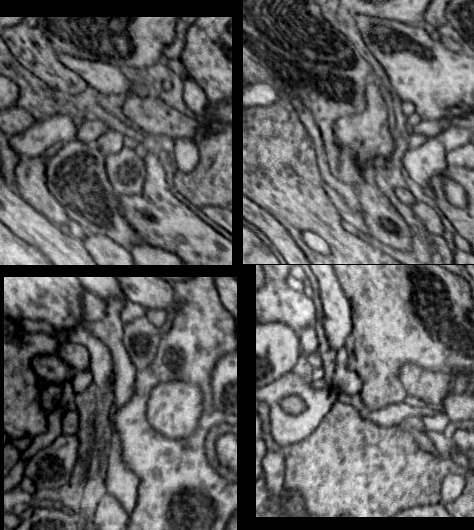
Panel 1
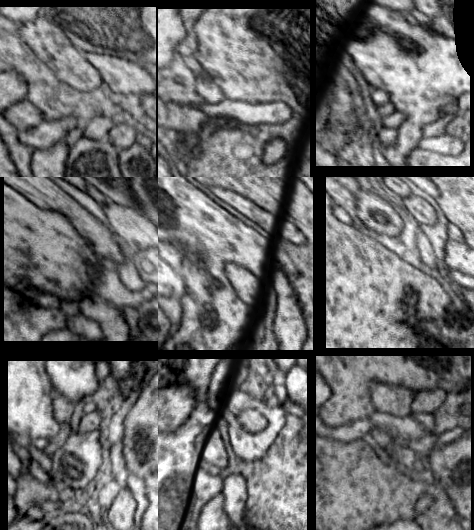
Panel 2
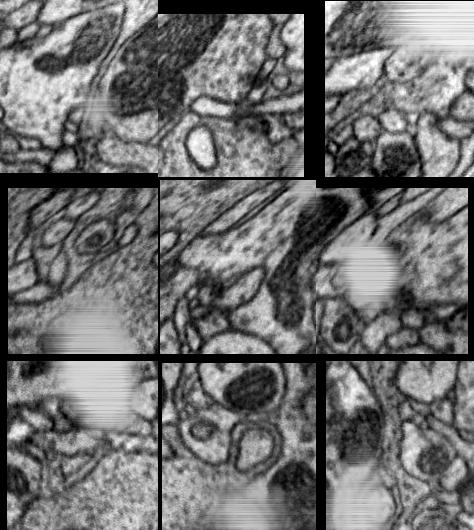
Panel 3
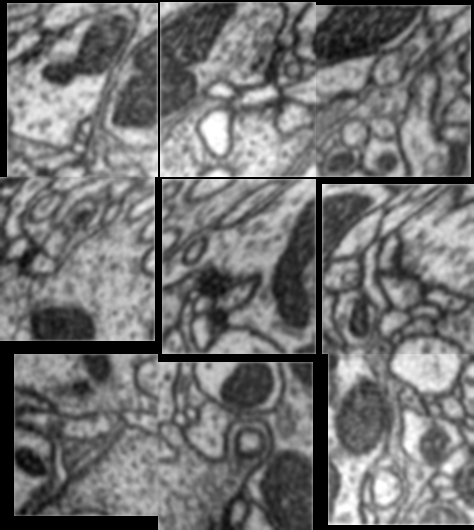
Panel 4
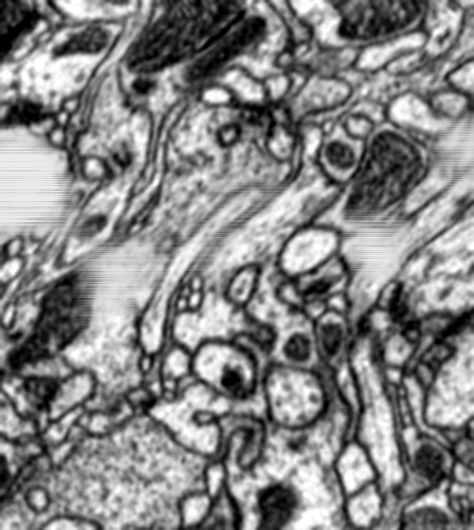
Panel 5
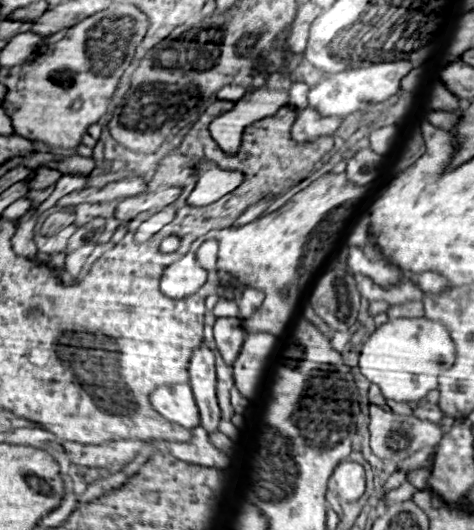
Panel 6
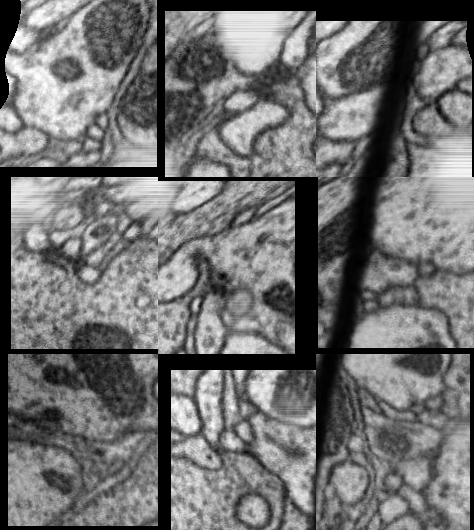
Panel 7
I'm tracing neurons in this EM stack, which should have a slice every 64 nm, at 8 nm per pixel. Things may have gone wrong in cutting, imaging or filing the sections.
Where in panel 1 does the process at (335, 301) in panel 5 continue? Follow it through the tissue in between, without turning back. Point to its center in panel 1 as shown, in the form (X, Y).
(130, 312)

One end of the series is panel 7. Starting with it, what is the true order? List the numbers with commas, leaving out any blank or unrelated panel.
7, 6, 4, 3, 2, 1, 5

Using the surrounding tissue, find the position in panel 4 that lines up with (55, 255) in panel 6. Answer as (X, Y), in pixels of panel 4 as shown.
(42, 239)

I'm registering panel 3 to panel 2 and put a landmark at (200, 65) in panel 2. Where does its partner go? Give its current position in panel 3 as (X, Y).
(267, 66)

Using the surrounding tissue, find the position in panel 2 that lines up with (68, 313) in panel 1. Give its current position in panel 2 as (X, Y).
(80, 292)

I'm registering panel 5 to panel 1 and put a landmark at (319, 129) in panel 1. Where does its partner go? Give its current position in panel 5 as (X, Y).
(160, 130)

